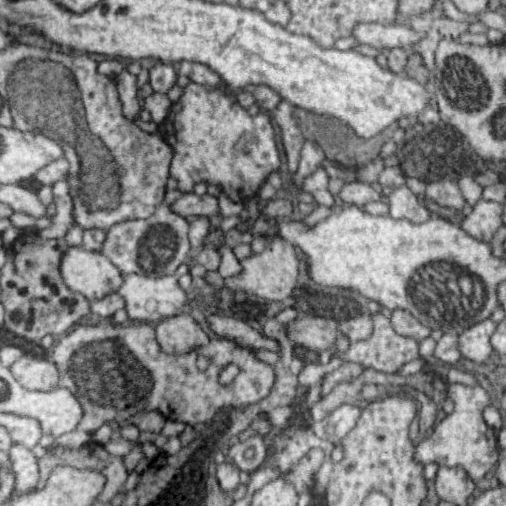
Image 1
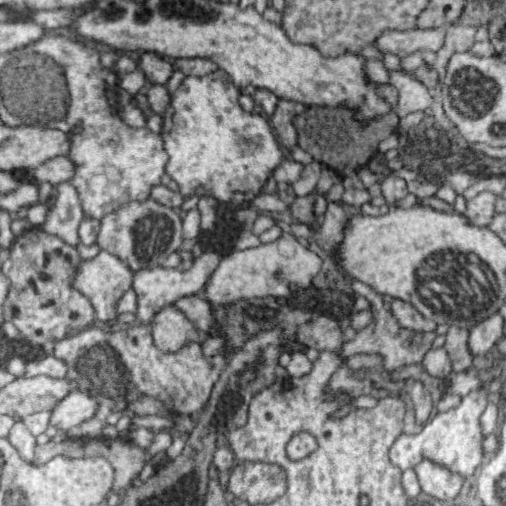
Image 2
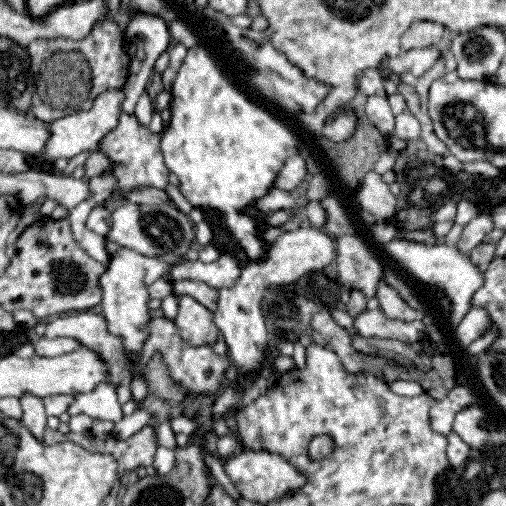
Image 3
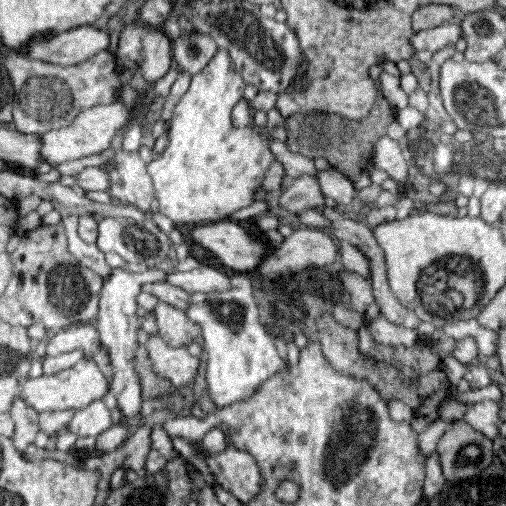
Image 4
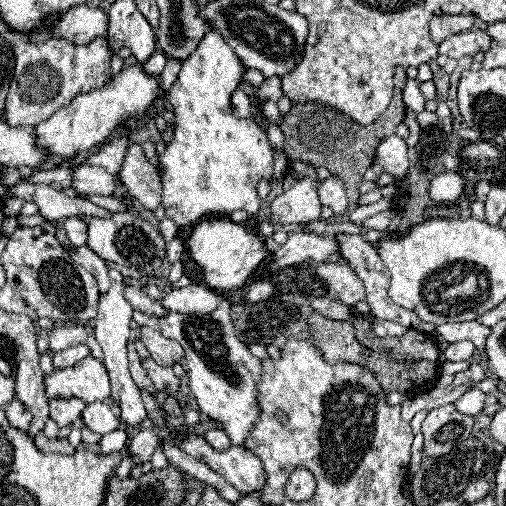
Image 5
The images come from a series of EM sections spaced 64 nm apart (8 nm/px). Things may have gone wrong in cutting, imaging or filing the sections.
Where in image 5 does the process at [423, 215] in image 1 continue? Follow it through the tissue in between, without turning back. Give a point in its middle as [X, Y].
[392, 152]

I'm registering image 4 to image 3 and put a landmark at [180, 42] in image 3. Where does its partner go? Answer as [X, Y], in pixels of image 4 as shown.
[185, 69]

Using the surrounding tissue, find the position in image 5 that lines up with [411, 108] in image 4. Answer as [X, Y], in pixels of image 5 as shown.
[423, 110]

